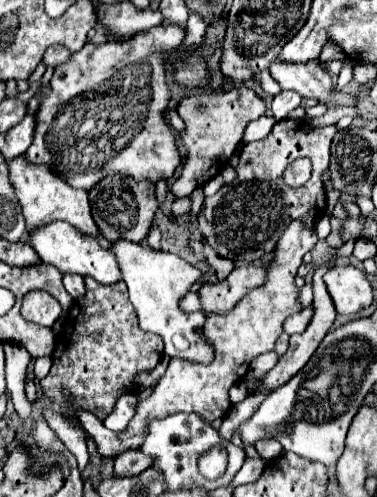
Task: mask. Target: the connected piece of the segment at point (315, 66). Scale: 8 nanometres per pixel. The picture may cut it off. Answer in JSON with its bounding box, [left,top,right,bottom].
[270,60,356,108]

